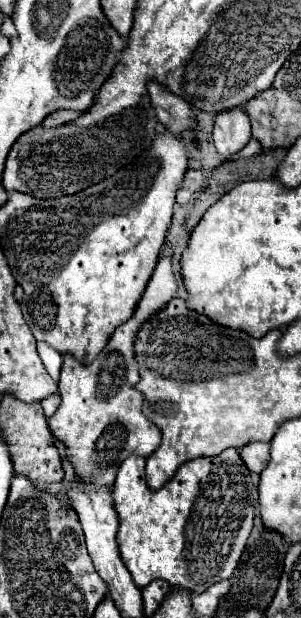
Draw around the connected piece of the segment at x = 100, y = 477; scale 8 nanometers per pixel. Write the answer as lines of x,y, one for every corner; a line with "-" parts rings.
166,254
158,260
134,316
116,328
108,346
96,356
96,360
90,366
84,366
76,358
64,356
58,380
62,404
58,412
48,420
48,426
54,438
66,446
66,458
74,466
76,478
80,482
84,480
84,484
110,488
126,456
138,454
148,458
160,446
160,430
142,414
144,398
134,388
136,380
140,380
140,374
132,354
132,340
136,336
136,328
140,328
144,320
150,320
152,314
156,314
160,308
164,308
164,304
168,304
168,300
176,296
176,288
178,280
172,272
170,254

